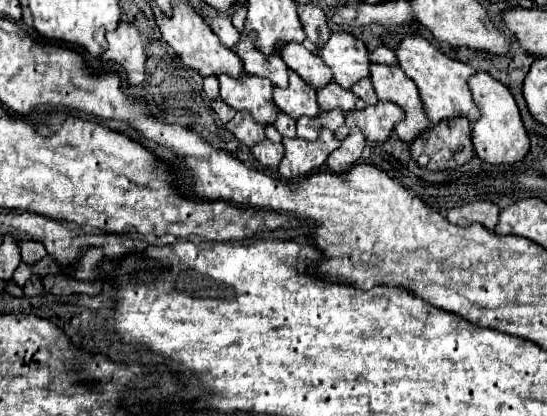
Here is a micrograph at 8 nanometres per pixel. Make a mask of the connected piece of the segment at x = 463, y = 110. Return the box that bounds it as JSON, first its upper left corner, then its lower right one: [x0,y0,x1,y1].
[395,36,479,124]

